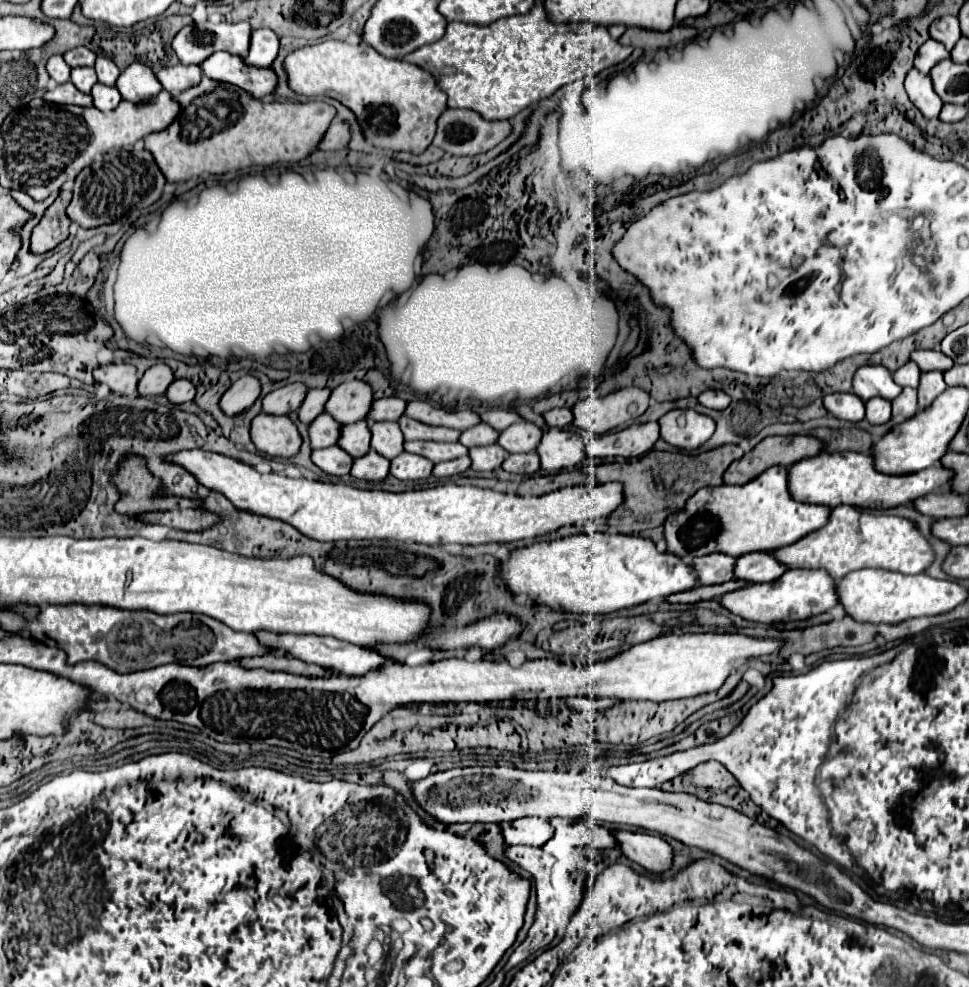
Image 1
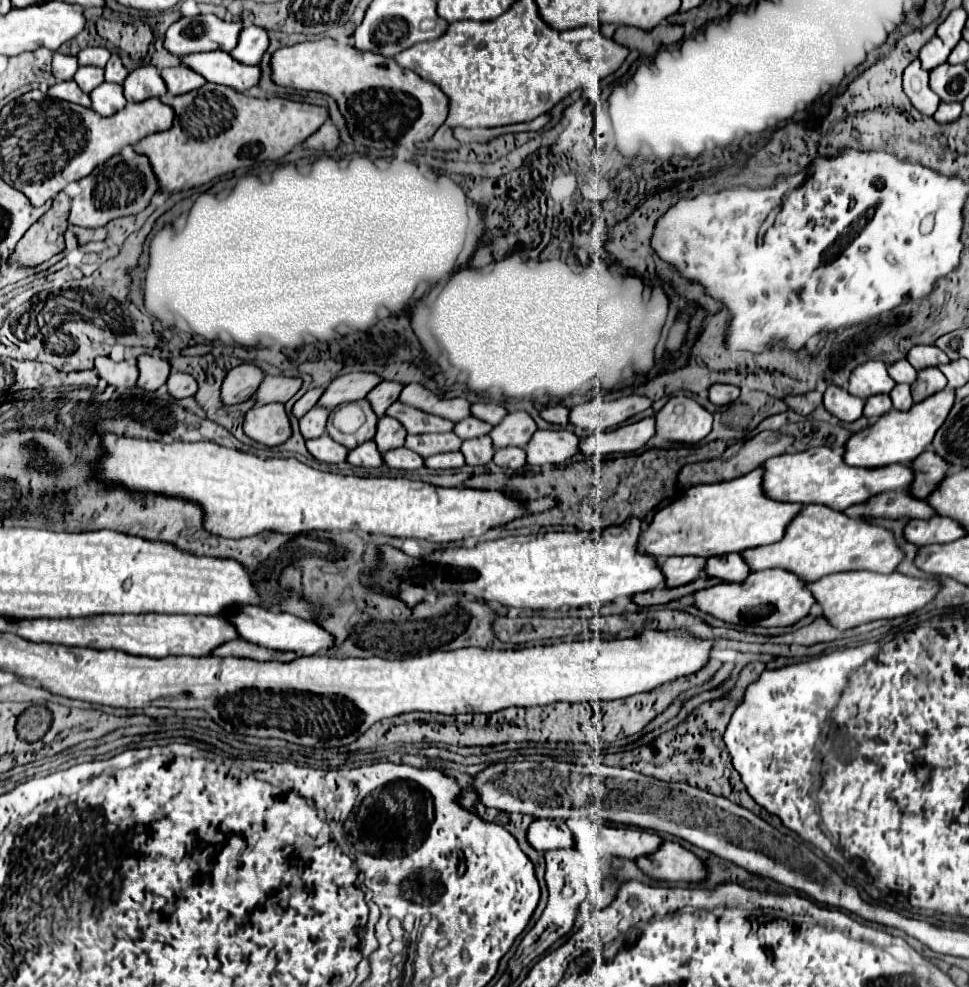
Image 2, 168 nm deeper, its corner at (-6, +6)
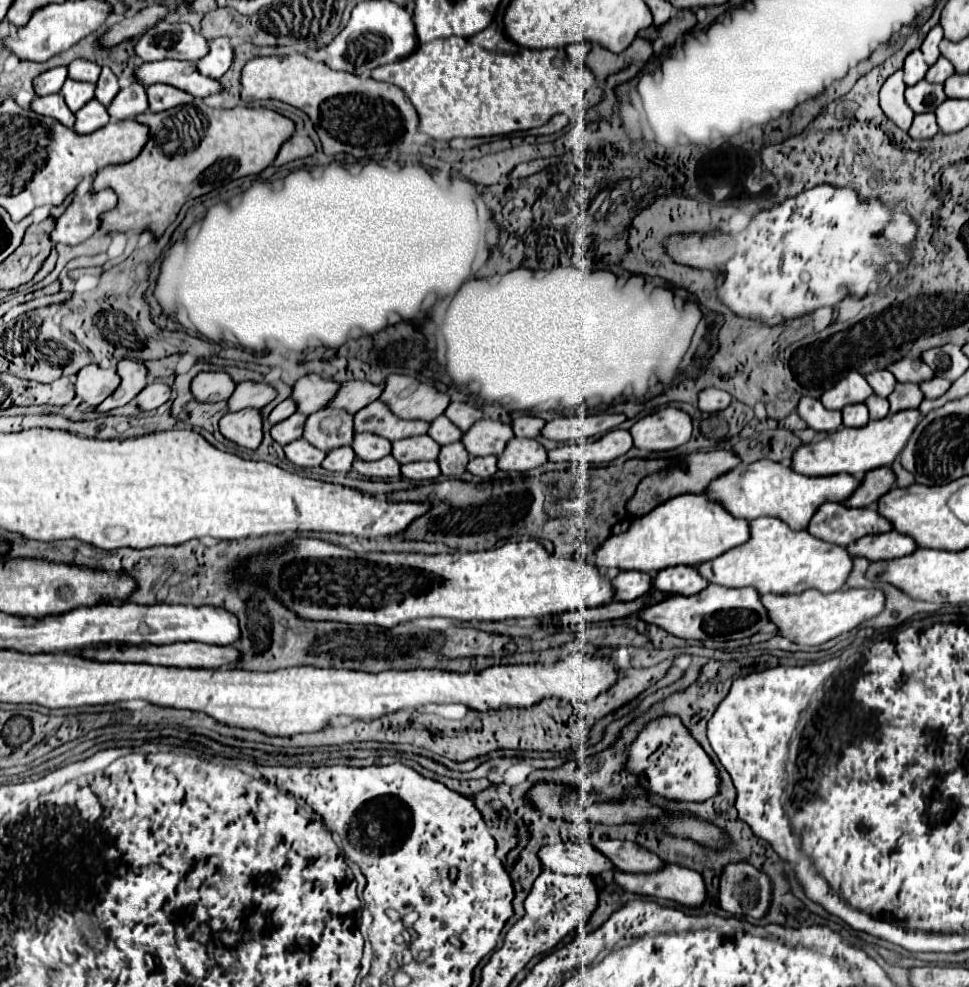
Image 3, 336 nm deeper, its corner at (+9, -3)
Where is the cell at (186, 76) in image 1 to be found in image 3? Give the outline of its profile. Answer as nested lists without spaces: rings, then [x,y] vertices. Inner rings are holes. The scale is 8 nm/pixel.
[[[153,85],[147,89],[147,97],[149,97],[149,109],[153,113],[159,111],[167,111],[171,107],[177,105],[187,105],[193,101],[193,97],[181,89],[169,87],[169,85]]]

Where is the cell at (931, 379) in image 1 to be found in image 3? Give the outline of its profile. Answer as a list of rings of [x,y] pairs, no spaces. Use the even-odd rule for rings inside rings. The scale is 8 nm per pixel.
[[[897,383],[895,391],[887,399],[891,405],[891,413],[897,413],[905,409],[917,409],[923,401],[923,395],[915,383]]]

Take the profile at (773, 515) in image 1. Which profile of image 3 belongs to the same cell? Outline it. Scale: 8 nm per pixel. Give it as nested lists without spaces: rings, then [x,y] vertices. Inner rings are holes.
[[[703,493],[677,495],[635,519],[627,531],[607,537],[595,551],[595,567],[653,573],[675,565],[697,565],[719,557],[747,539],[749,527],[745,519],[735,519],[721,505],[705,499]]]

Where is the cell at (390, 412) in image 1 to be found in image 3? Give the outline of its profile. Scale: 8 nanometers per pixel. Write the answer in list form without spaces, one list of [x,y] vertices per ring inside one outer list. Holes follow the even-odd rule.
[[[343,381],[335,397],[329,401],[329,409],[343,409],[347,413],[357,413],[361,407],[379,399],[383,385],[375,385],[369,381]]]

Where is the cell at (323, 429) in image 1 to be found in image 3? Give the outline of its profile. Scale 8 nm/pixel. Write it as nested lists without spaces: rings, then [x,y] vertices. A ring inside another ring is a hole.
[[[293,413],[289,419],[283,419],[281,423],[271,427],[271,437],[279,445],[287,445],[287,443],[303,437],[303,425],[305,425],[305,415]]]

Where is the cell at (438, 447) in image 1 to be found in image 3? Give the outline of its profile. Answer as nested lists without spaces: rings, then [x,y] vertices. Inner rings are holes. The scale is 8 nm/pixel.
[[[415,435],[395,441],[395,459],[403,463],[411,461],[437,461],[439,445],[429,435]]]

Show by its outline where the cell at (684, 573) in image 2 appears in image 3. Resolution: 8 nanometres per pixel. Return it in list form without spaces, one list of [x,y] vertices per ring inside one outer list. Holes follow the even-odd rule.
[[[621,571],[615,579],[611,579],[615,593],[613,601],[633,601],[645,595],[651,589],[651,575],[639,571]]]

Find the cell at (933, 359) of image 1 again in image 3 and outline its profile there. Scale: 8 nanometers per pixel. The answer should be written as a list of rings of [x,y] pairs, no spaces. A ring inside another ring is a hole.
[[[901,359],[893,365],[889,365],[887,369],[895,375],[895,379],[899,383],[917,383],[919,385],[919,383],[935,377],[933,369],[929,365],[925,365],[921,359]]]

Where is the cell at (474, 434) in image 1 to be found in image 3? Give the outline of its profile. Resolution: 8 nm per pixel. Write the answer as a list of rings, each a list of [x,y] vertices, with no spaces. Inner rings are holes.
[[[445,415],[437,417],[431,421],[431,427],[427,431],[439,445],[447,445],[447,443],[455,443],[455,441],[461,441],[461,429],[455,427]]]

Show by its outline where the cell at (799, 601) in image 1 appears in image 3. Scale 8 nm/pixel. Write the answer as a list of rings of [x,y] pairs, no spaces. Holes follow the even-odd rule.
[[[709,585],[697,595],[673,595],[663,599],[661,603],[643,607],[639,617],[645,623],[653,623],[667,633],[681,637],[681,639],[697,639],[697,641],[729,641],[729,639],[743,639],[755,635],[763,625],[769,623],[767,611],[761,605],[757,591],[751,587],[745,589],[727,589],[721,585]]]

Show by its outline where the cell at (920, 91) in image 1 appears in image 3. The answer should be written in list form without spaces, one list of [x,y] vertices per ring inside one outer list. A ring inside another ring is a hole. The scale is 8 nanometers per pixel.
[[[895,71],[881,87],[879,91],[879,105],[883,113],[899,127],[899,129],[909,129],[913,123],[913,111],[905,103],[905,83],[903,83],[903,71]]]

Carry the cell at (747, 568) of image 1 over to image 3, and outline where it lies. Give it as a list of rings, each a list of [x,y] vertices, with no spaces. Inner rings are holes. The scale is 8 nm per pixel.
[[[667,567],[653,575],[653,589],[673,595],[695,595],[709,583],[697,575],[695,567]]]

